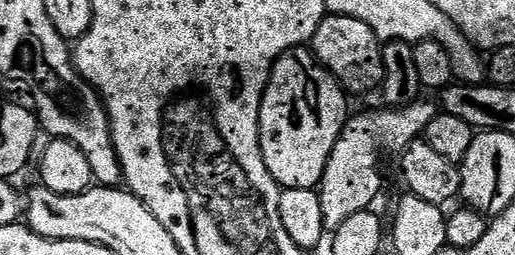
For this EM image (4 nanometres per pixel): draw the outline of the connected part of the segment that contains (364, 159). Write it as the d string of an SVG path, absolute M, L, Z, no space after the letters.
M420 98L415 103L405 105L402 108L388 106L381 107L380 112L363 112L360 116L352 115L343 125L343 132L337 138L333 150L329 154L329 162L325 166L325 174L319 179L317 191L321 202L321 214L323 215L323 227L333 230L348 221L353 214L361 214L372 207L371 204L379 196L383 188L383 176L379 173L379 152L402 153L415 140L422 137L423 132L433 122L437 114L437 108L426 104L426 99Z

